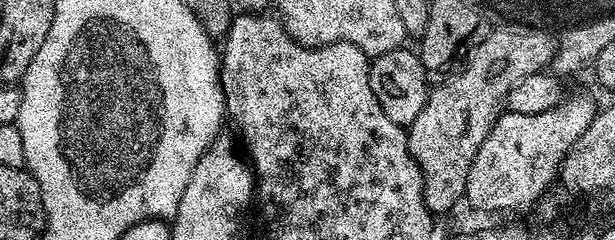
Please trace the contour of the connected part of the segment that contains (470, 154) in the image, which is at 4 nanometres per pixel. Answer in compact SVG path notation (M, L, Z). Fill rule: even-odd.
M508 23L486 34L483 42L470 52L460 71L442 79L438 83L442 84L430 91L423 110L419 110L419 118L407 126L409 153L423 174L423 198L434 214L449 212L465 200L471 162L475 162L479 146L483 146L487 134L501 116L505 95L523 78L552 65L558 45L552 31Z

